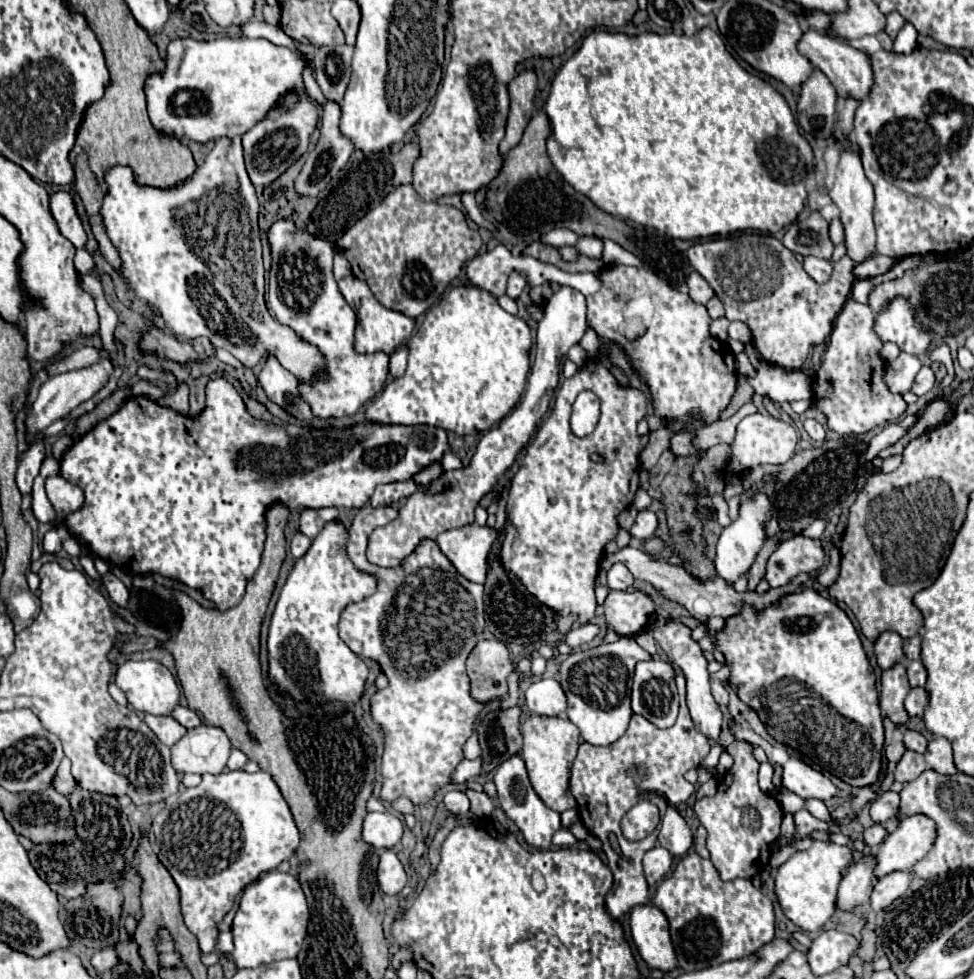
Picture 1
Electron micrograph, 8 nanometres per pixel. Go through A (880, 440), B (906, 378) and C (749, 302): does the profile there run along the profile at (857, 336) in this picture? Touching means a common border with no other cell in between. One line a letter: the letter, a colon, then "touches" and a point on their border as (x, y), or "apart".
A: touches (893, 421)
B: touches (887, 384)
C: touches (835, 318)

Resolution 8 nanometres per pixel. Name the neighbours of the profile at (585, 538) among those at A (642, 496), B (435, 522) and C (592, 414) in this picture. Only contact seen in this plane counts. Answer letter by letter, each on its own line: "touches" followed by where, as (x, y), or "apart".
A: touches (634, 495)
B: touches (536, 428)
C: touches (570, 413)

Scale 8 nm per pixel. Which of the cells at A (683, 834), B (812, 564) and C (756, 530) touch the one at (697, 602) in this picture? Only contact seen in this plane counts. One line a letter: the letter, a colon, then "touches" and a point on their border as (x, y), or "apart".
A: apart
B: touches (791, 580)
C: touches (723, 580)

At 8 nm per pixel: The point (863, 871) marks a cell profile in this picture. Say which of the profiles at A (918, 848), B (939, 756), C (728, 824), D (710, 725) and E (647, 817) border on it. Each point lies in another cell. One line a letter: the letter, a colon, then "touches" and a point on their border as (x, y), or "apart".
A: touches (874, 866)
B: apart
C: apart
D: apart
E: apart

